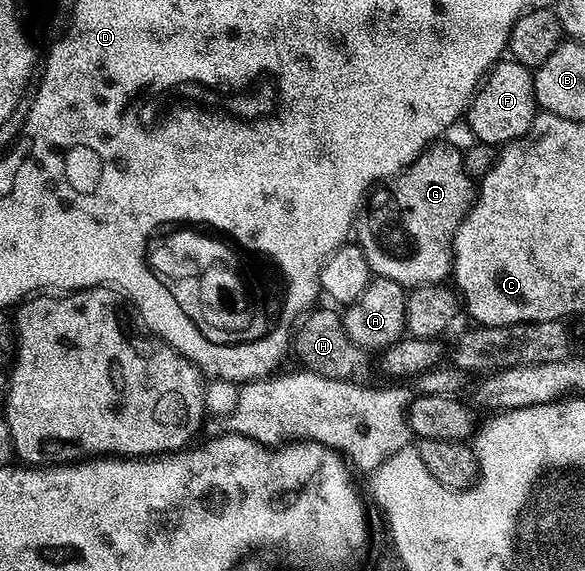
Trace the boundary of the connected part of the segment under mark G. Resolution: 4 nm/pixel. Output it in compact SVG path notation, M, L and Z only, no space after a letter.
M442 142L429 144L425 151L419 153L416 161L393 176L389 184L390 199L398 210L398 227L402 231L386 231L386 191L382 185L375 186L367 194L352 220L352 231L358 248L364 253L371 272L379 279L391 279L407 289L441 284L445 280L442 278L451 274L454 265L454 234L476 198L476 183L464 169L462 151L450 143Z

